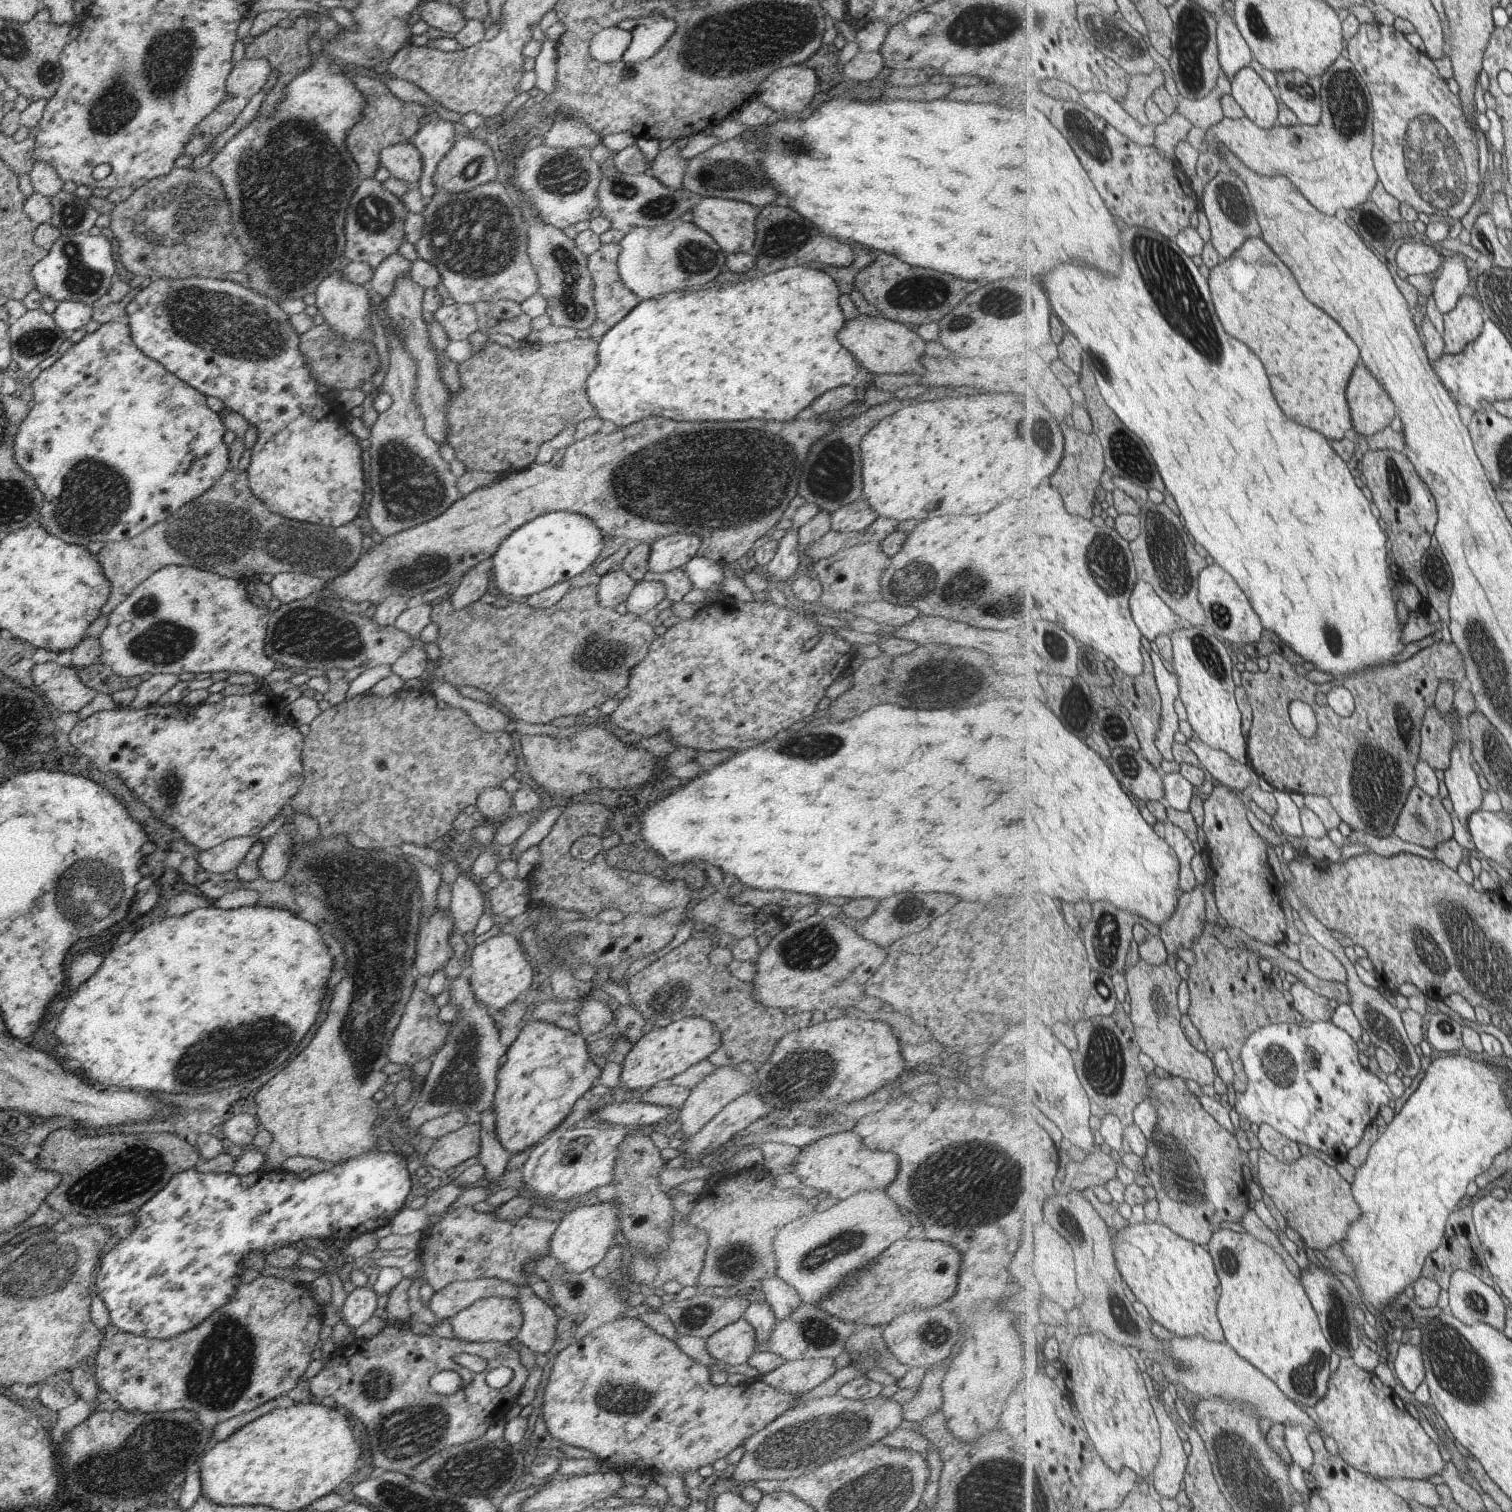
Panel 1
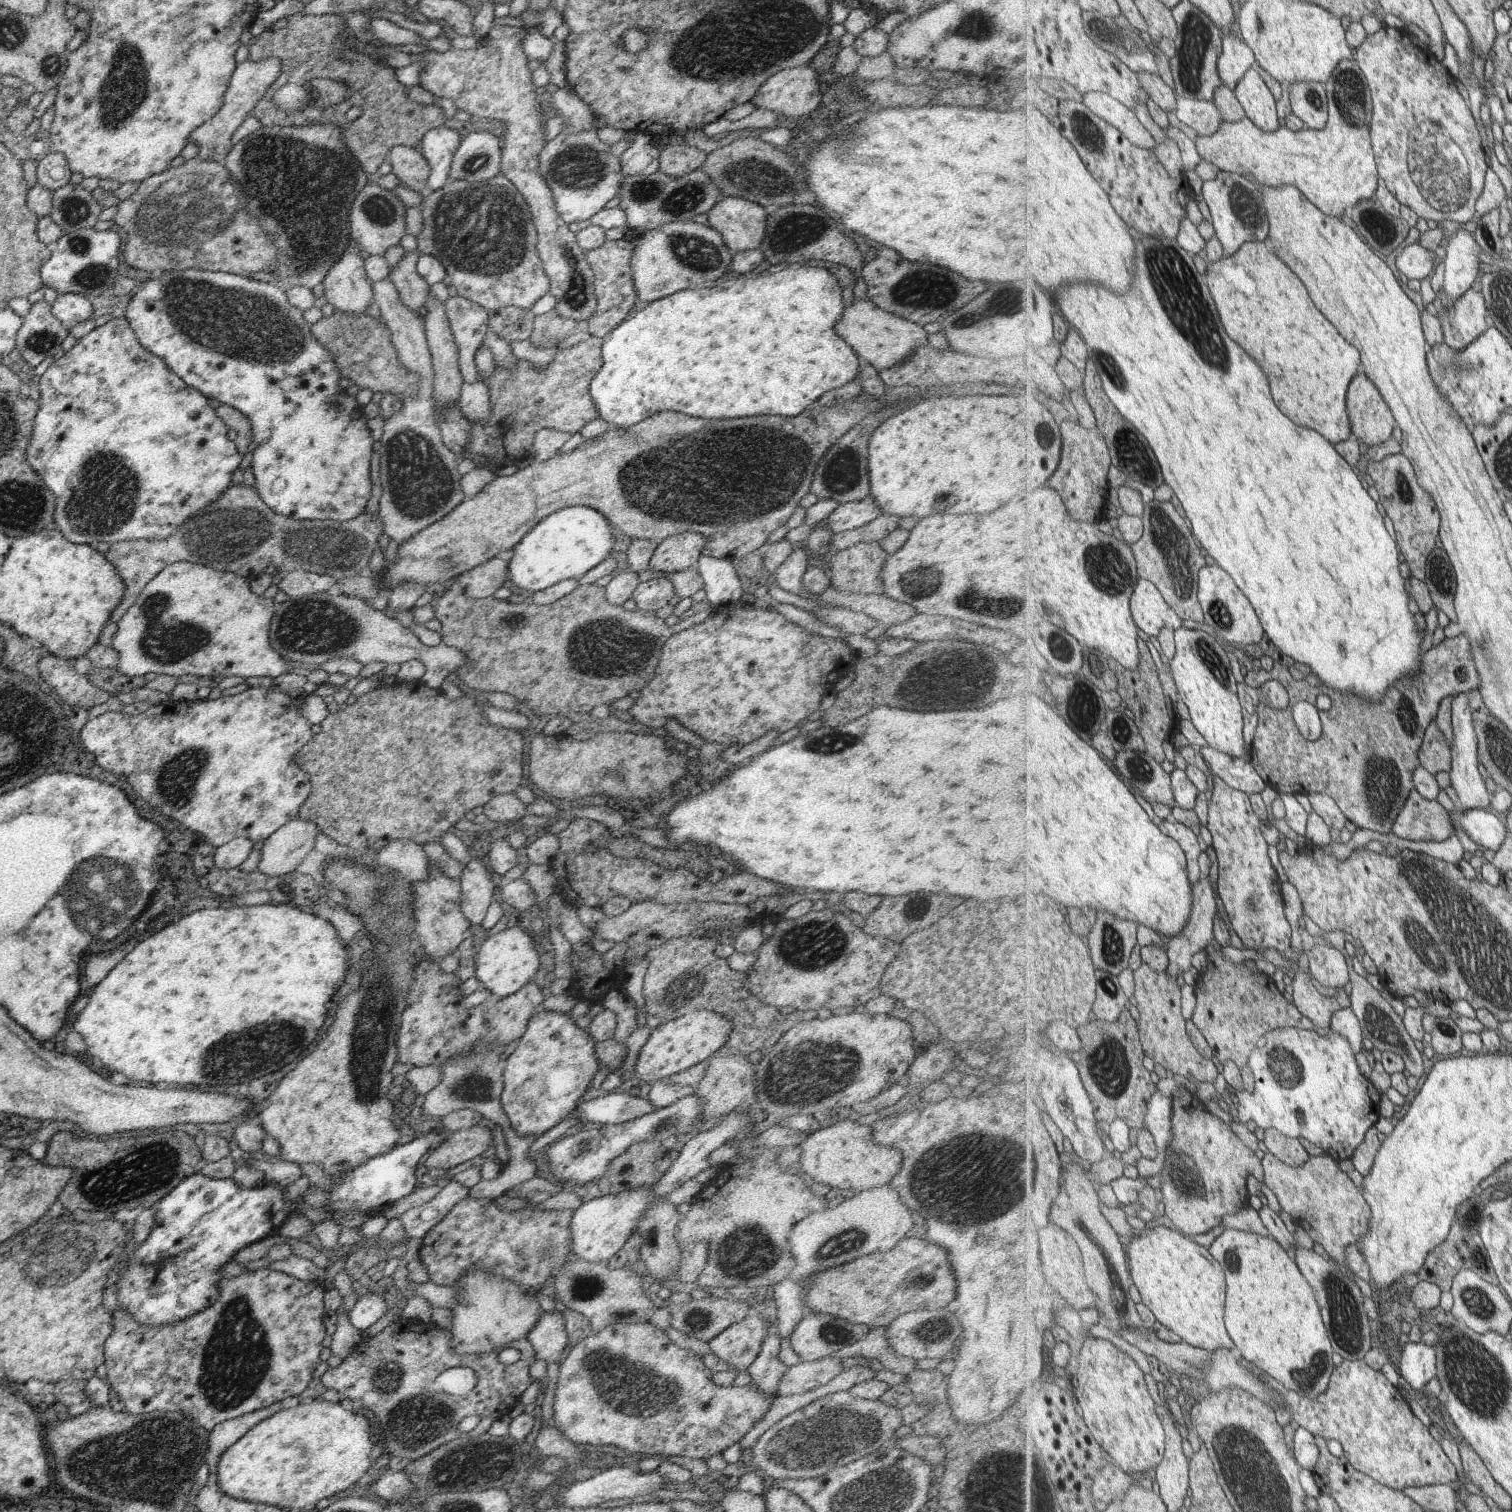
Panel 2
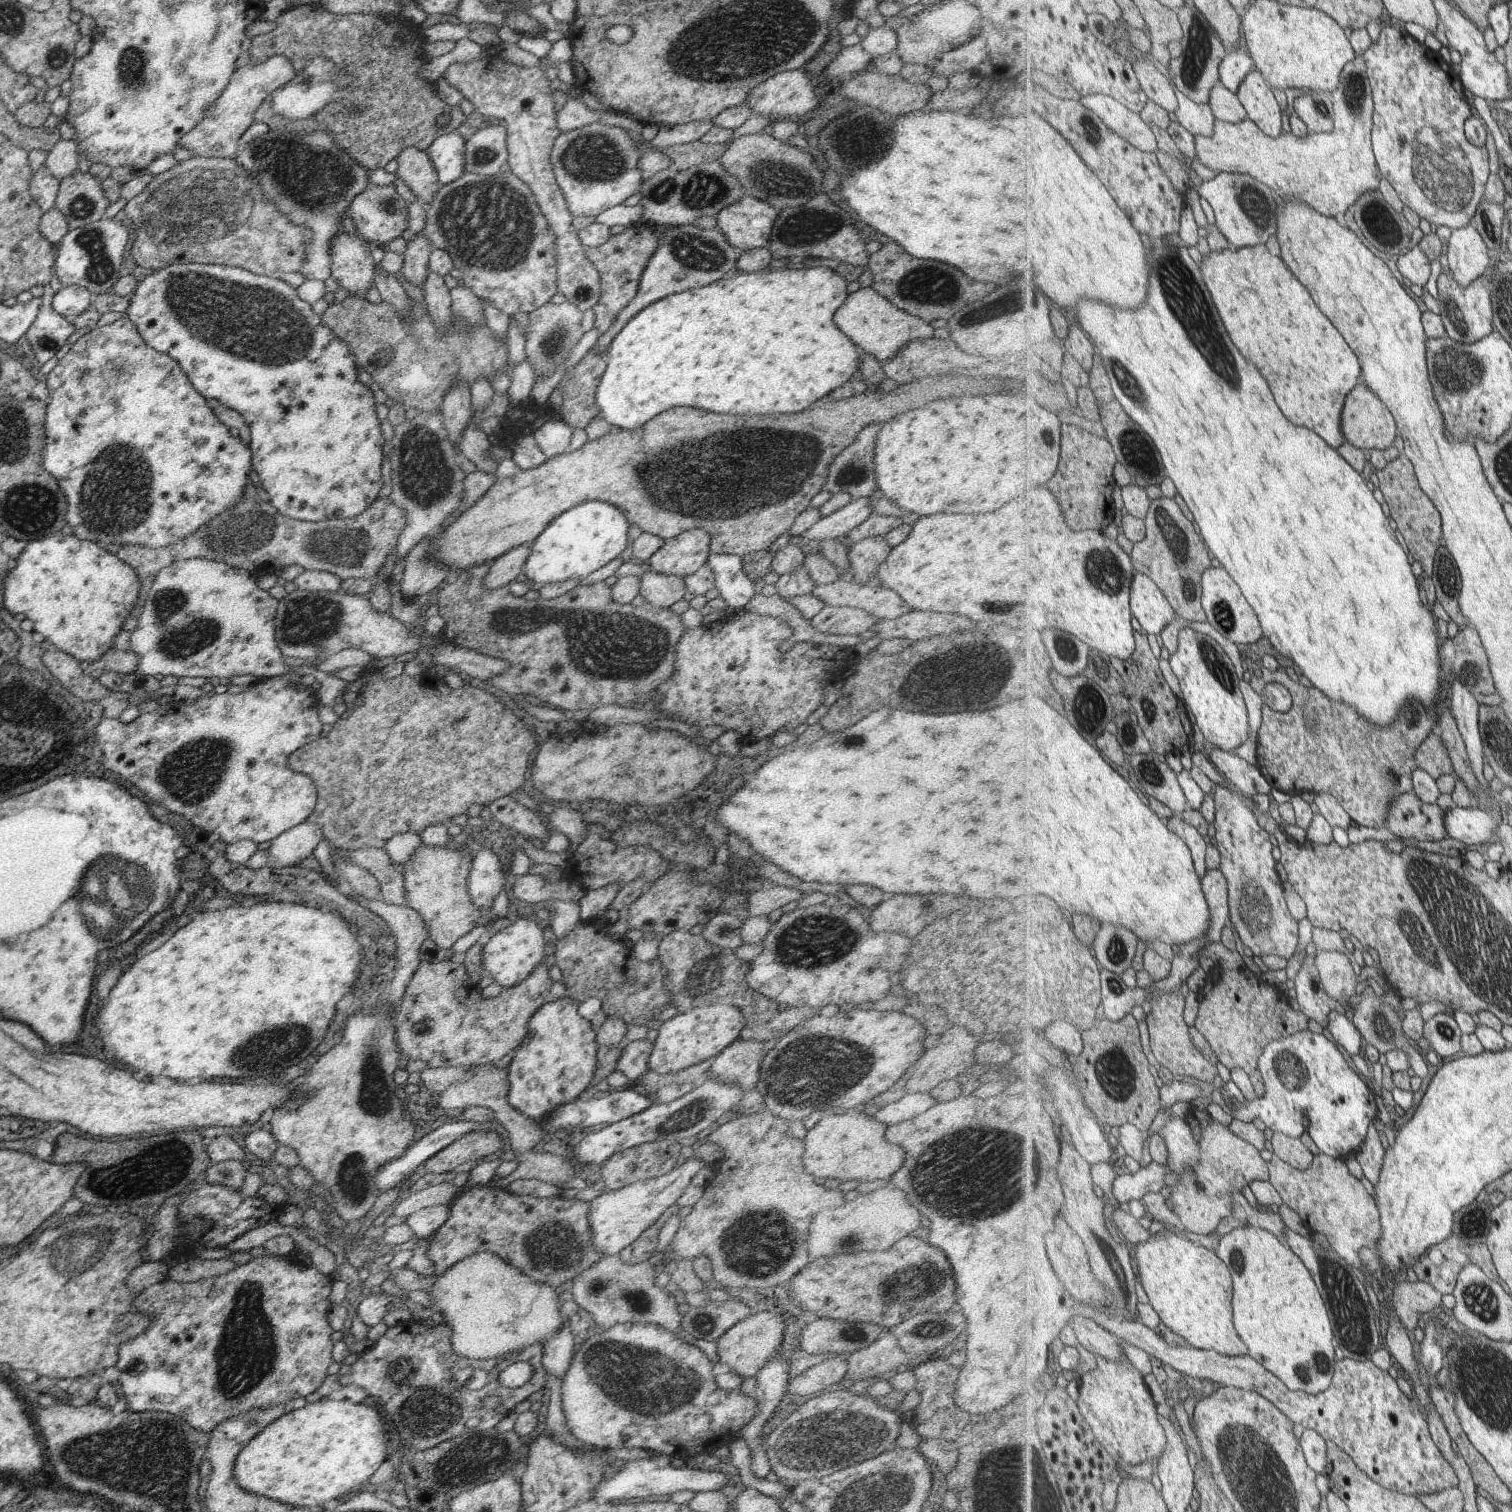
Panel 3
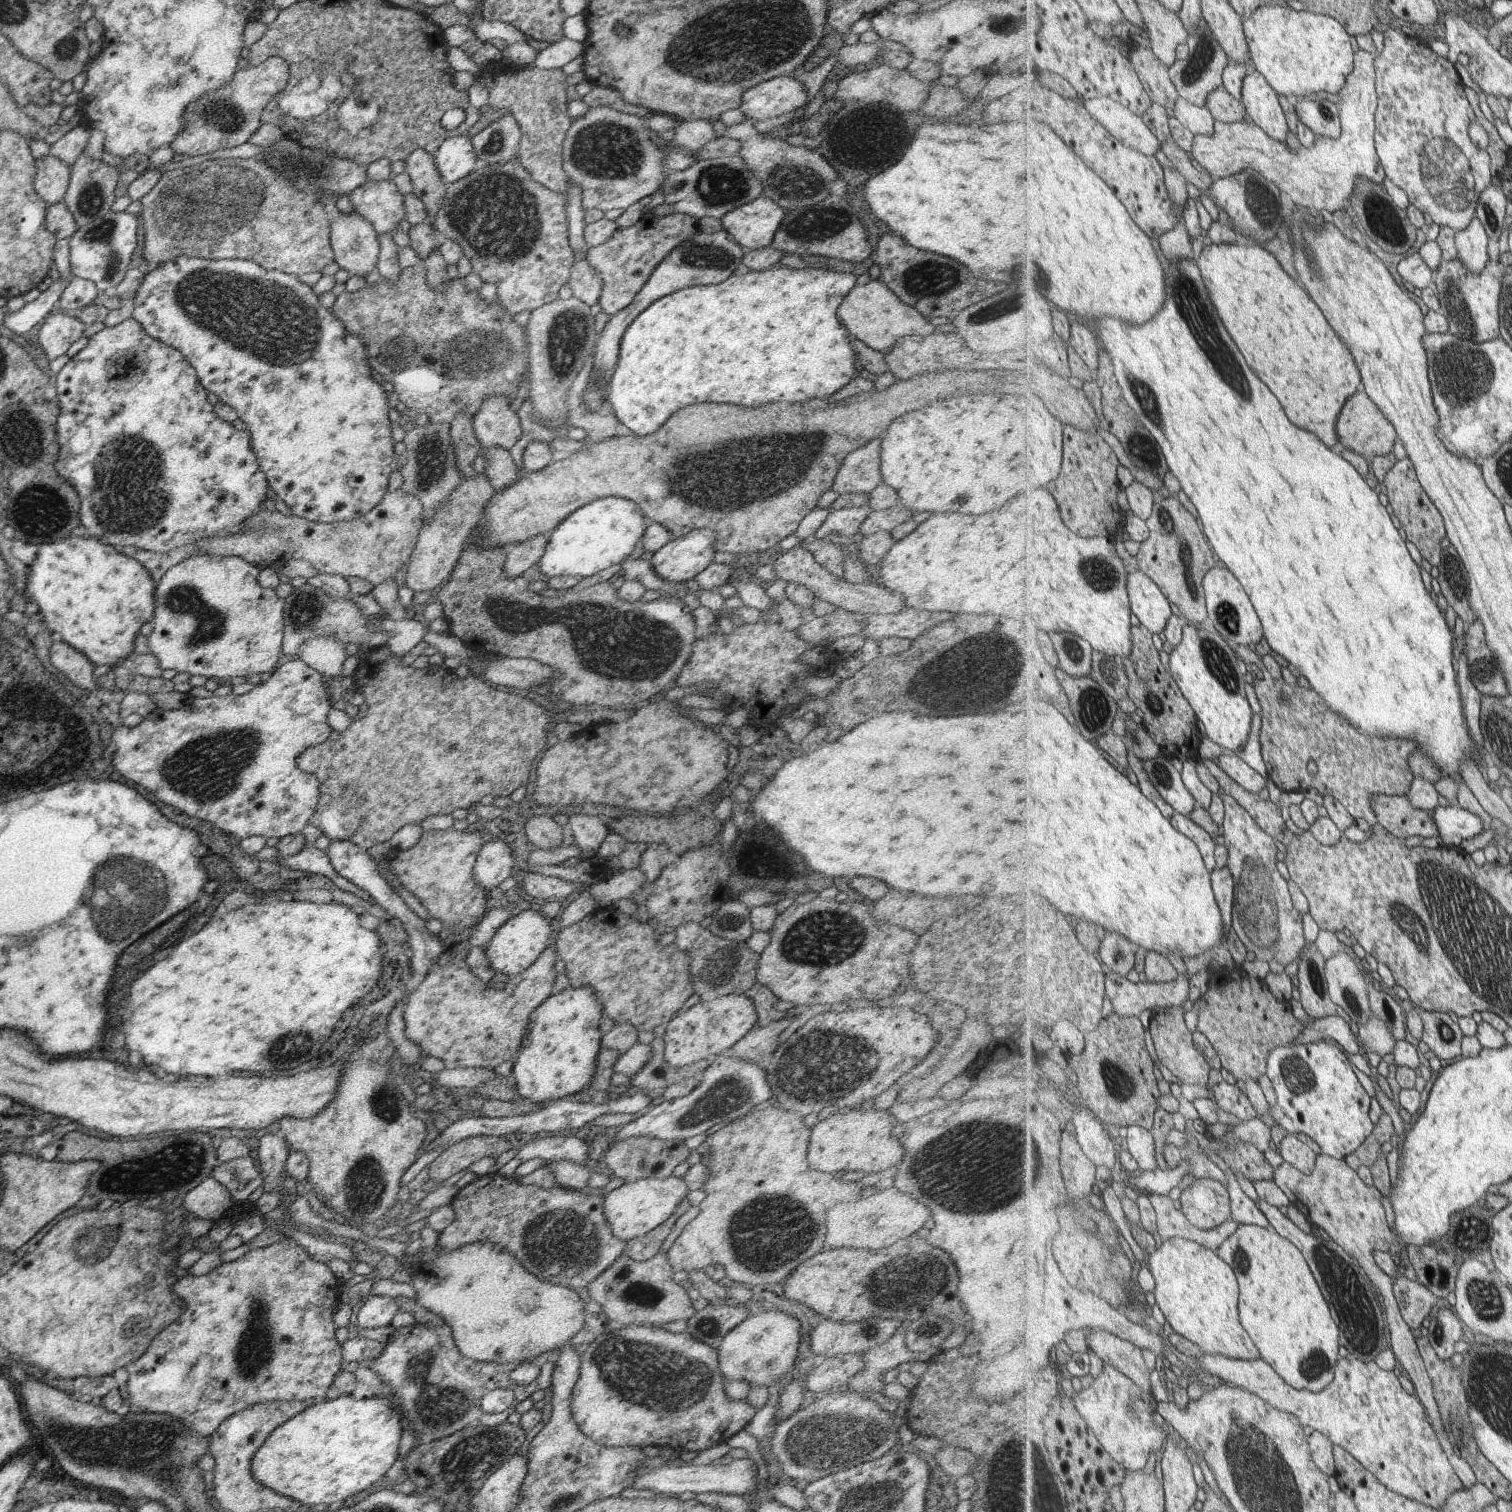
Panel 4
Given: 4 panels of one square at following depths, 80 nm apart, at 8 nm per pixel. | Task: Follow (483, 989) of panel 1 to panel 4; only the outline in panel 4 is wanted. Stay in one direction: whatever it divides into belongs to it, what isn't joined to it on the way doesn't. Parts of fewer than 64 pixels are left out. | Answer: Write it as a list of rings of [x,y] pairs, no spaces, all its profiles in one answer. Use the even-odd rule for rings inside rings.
[[[523,910],[501,924],[485,945],[484,953],[491,970],[510,977],[521,974],[525,968],[531,966],[541,956],[541,952],[547,948],[551,928],[545,919],[546,917],[543,918],[535,910]]]

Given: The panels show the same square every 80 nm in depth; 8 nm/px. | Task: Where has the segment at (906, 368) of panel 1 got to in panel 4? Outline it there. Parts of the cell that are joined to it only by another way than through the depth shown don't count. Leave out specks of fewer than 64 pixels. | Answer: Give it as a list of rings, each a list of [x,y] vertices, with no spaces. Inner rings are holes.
[[[877,279],[869,280],[867,284],[854,285],[839,304],[837,318],[847,328],[849,338],[861,341],[872,350],[883,350],[887,346],[893,346],[897,340],[913,334],[926,336],[935,331],[929,324],[929,319],[921,316],[915,308],[903,304],[899,298],[895,298],[895,294],[891,294],[891,290],[887,290],[883,282]]]

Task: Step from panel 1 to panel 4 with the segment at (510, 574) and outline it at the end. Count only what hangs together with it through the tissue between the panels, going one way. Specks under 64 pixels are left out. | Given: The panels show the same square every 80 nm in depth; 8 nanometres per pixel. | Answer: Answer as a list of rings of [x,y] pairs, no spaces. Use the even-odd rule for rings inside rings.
[[[601,498],[567,514],[547,536],[545,550],[535,562],[541,574],[550,578],[579,576],[583,579],[622,563],[645,532],[645,518],[635,502],[625,498]]]

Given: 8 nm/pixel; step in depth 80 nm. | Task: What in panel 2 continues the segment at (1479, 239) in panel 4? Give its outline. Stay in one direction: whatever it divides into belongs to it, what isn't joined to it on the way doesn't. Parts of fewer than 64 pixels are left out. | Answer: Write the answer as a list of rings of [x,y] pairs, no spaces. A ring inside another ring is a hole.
[[[1457,229],[1453,232],[1444,256],[1445,279],[1441,291],[1446,295],[1446,307],[1471,287],[1475,287],[1481,275],[1479,258],[1485,253],[1469,230]]]

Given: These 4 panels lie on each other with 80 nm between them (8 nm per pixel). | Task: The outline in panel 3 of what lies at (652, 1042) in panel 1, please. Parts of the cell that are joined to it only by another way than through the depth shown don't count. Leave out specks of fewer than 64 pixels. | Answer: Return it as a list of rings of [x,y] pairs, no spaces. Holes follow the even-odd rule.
[[[709,1004],[679,1013],[660,1023],[651,1054],[648,1056],[647,1070],[663,1077],[667,1073],[674,1073],[698,1062],[713,1059],[739,1037],[739,1031],[744,1024],[743,1014],[733,1005]]]

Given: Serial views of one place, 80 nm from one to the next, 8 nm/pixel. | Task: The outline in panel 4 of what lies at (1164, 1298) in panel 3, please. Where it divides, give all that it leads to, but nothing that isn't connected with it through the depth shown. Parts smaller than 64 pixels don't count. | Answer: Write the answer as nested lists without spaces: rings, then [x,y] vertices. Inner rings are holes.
[[[1183,1238],[1162,1239],[1145,1257],[1145,1266],[1155,1283],[1152,1293],[1167,1318],[1169,1331],[1189,1338],[1207,1354],[1255,1360],[1261,1354],[1241,1324],[1239,1282],[1227,1263],[1215,1250]]]

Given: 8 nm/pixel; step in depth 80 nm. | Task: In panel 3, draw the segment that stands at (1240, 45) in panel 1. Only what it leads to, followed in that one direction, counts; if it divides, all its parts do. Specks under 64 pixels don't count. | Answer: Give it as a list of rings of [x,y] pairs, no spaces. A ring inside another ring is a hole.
[[[1241,50],[1227,52],[1228,56],[1220,67],[1220,78],[1228,90],[1238,95],[1245,78],[1255,70],[1255,64],[1250,54],[1244,54]]]

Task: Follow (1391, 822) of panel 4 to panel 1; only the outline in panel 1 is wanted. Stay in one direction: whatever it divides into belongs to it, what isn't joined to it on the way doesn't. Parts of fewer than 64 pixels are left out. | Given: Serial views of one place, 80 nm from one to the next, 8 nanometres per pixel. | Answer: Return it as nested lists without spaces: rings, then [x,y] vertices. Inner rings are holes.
[[[1419,785],[1410,790],[1393,834],[1405,842],[1434,850],[1453,838],[1453,818],[1441,797],[1428,795]]]

